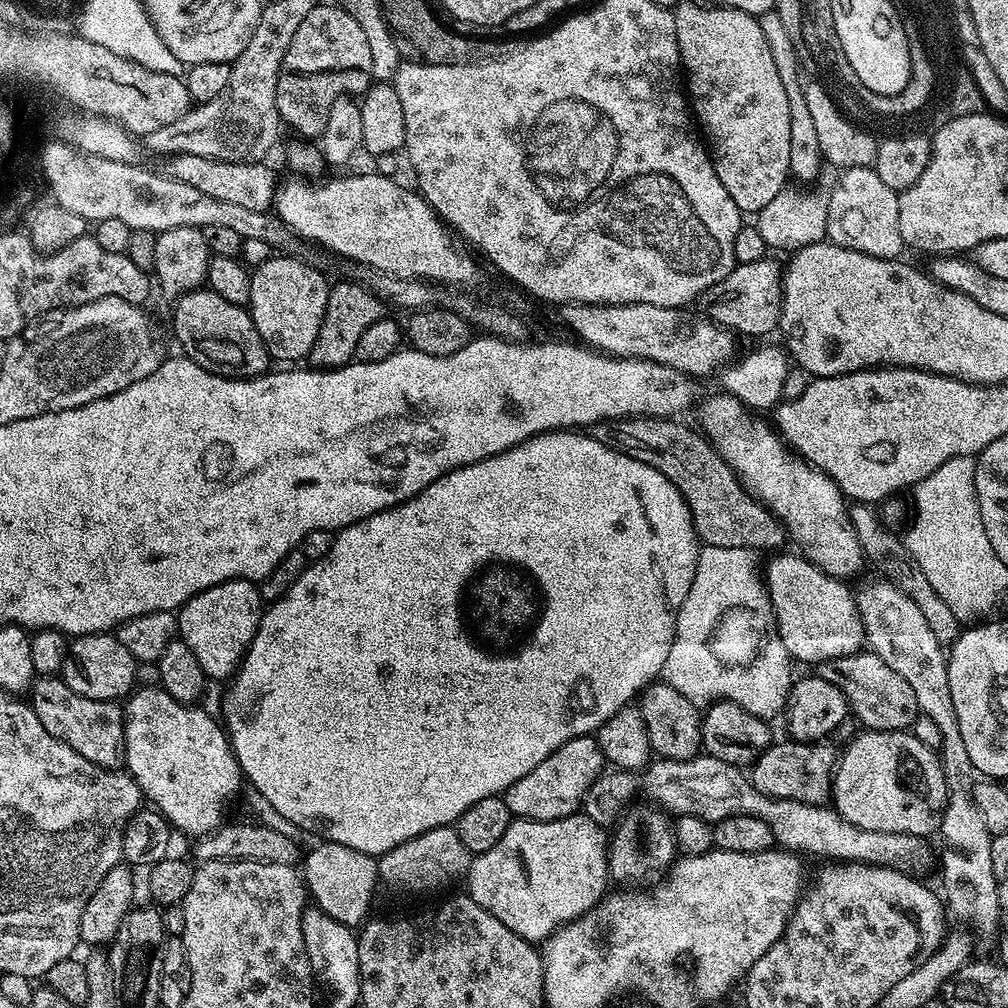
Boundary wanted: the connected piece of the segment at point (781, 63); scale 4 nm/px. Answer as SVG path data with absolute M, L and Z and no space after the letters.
M775 10L765 12L759 17L762 34L766 34L766 43L770 45L770 54L774 57L774 66L778 69L778 78L782 78L782 86L786 90L786 98L790 102L790 166L791 179L812 180L820 172L822 157L818 146L818 134L814 121L810 119L810 110L806 107L806 96L801 81L801 64L796 56L794 43L782 26L782 21Z

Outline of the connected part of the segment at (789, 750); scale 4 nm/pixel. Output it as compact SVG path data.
M791 738L785 739L785 744L773 742L750 768L752 784L762 794L775 800L793 800L803 804L818 804L821 806L829 803L832 794L832 775L836 772L838 752L828 742L797 742Z

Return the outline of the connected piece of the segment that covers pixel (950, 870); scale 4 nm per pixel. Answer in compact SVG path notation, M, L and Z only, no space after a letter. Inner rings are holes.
M887 578L876 579L880 580L868 580L854 592L867 647L878 654L886 666L910 682L921 713L929 716L938 730L942 730L942 746L938 755L948 791L948 801L938 829L938 836L944 839L944 849L938 852L938 864L940 860L940 868L944 871L942 896L947 911L951 915L953 912L961 925L967 926L977 937L995 937L1001 927L1002 913L998 902L998 886L994 882L994 862L990 858L993 835L982 823L978 806L974 806L972 785L978 773L974 762L970 762L966 745L962 743L962 730L958 730L958 718L950 698L948 658L938 638L934 638L922 610L914 606L914 602L897 584Z

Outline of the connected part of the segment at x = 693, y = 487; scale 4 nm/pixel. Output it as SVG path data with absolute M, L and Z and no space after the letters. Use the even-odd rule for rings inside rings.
M633 415L615 421L614 427L605 427L608 429L602 436L605 441L615 441L628 455L654 466L654 470L666 474L666 478L678 486L692 515L697 537L704 544L757 550L783 549L780 547L784 540L786 544L786 533L779 518L740 483L740 477L720 457L707 436L680 422L676 418Z

